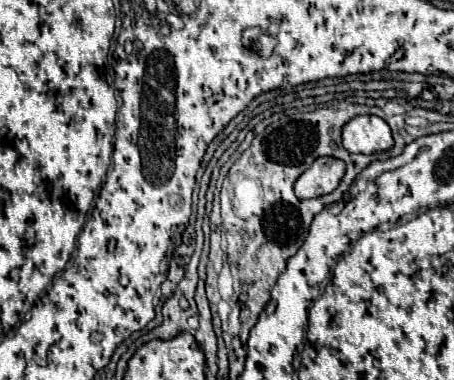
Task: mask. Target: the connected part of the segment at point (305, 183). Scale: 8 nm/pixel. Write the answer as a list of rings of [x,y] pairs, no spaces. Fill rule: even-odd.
[[[317,158],[309,170],[305,170],[295,182],[295,194],[299,198],[319,198],[333,192],[345,174],[345,162],[337,158]]]

